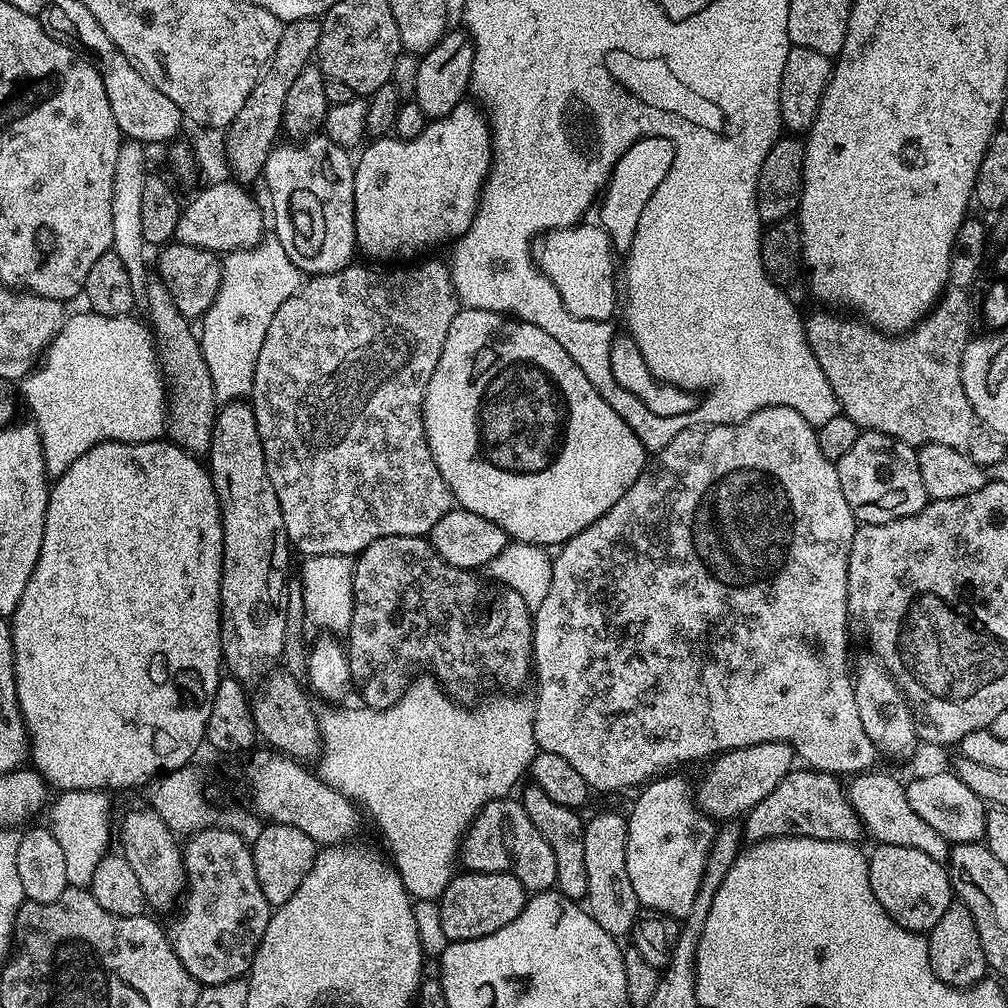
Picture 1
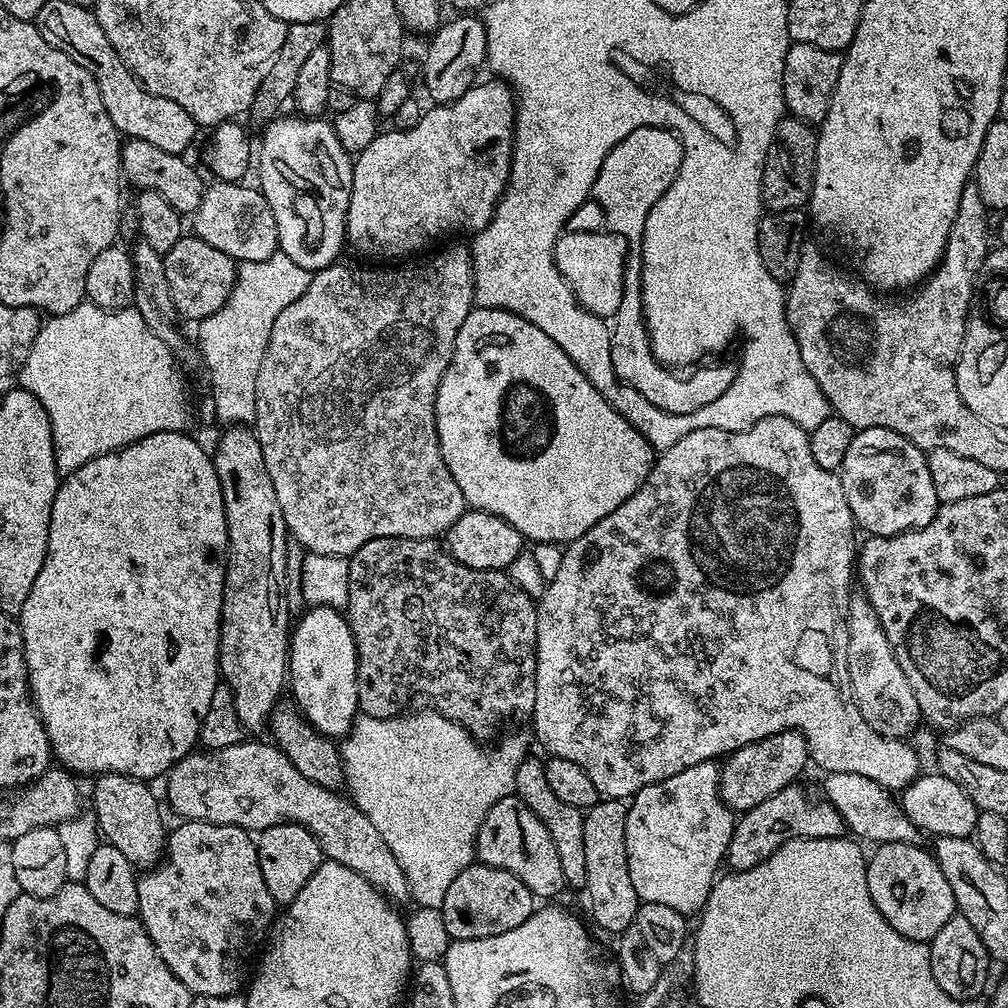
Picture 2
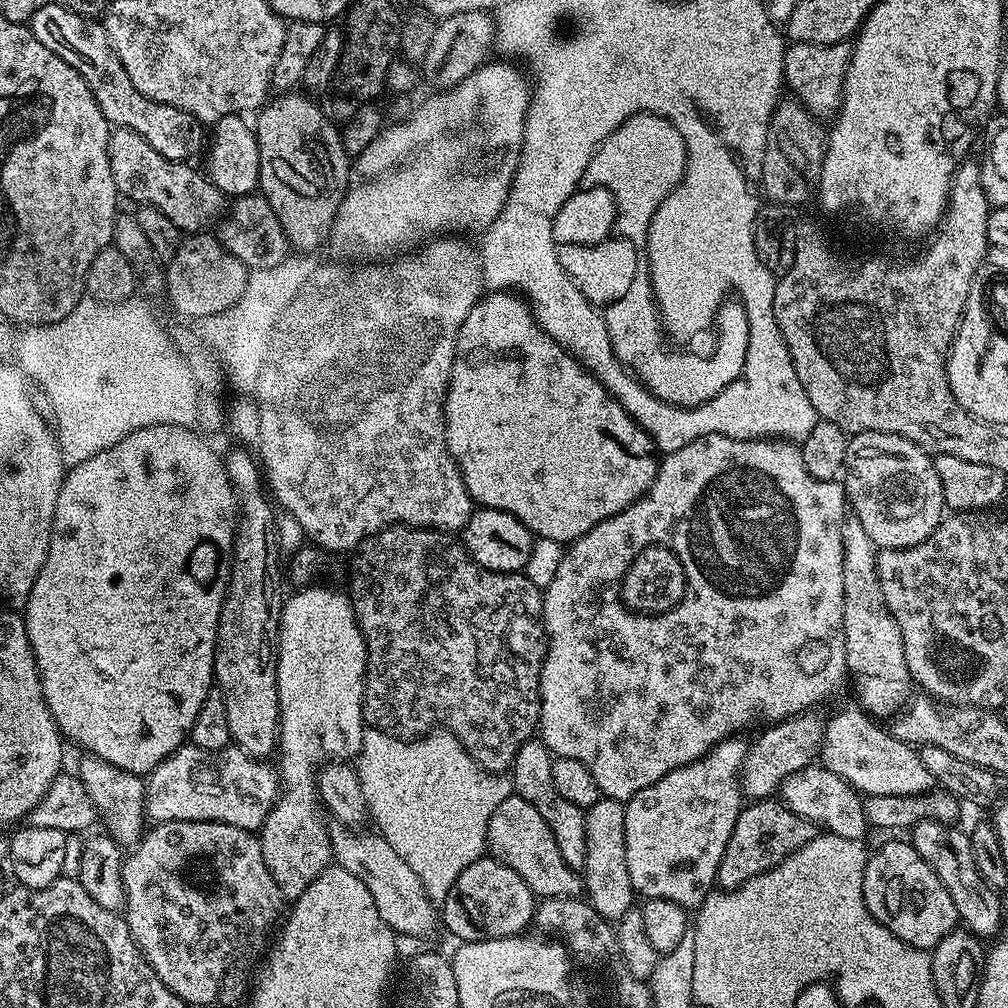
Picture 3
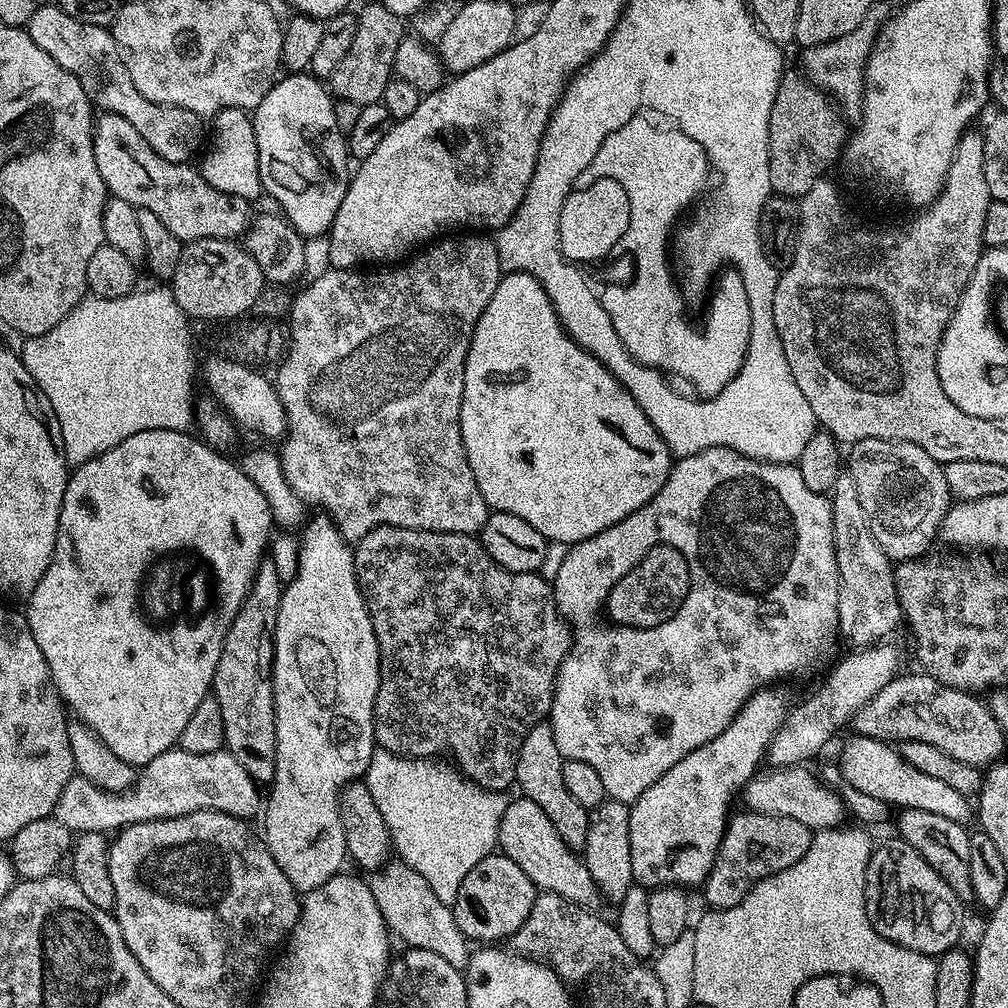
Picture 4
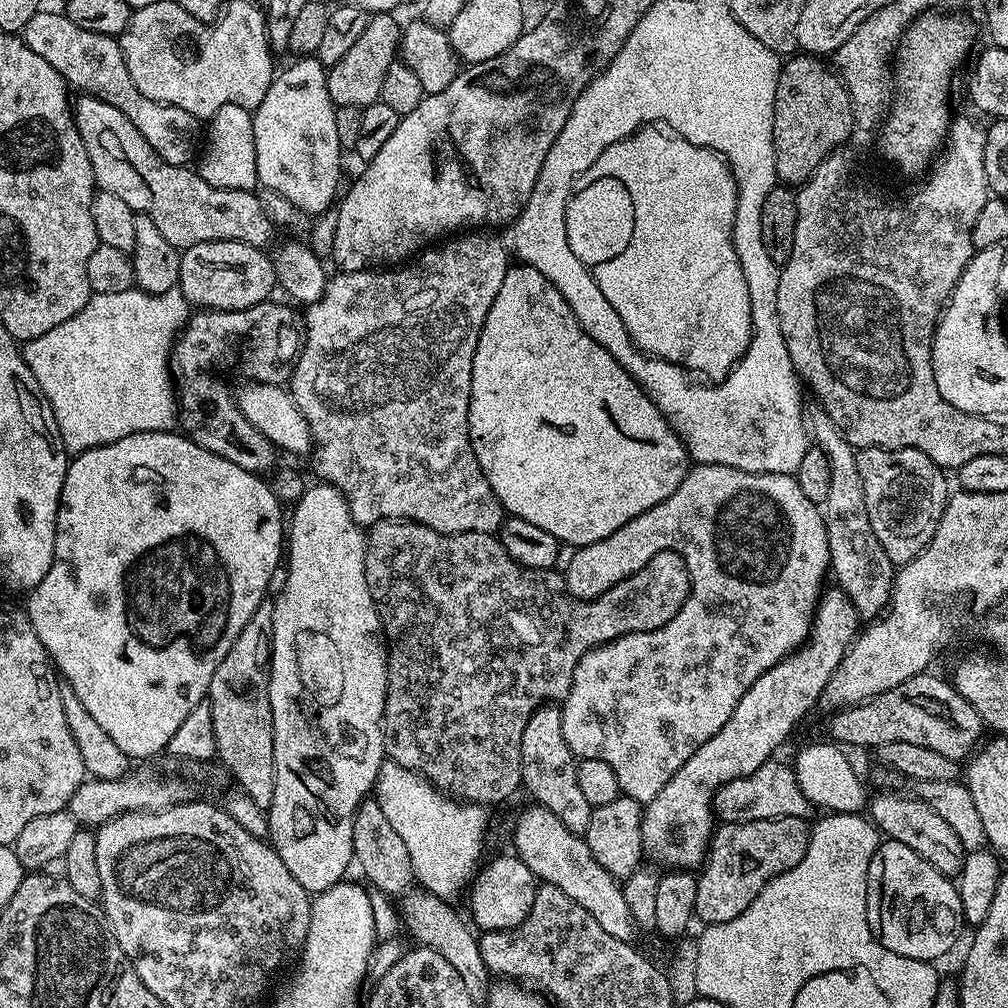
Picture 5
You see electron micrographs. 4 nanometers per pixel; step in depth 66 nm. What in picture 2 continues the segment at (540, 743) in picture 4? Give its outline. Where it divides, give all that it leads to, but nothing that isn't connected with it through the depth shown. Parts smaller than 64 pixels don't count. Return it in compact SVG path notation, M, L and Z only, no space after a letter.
M526 758L518 766L516 775L515 795L519 796L534 814L538 814L538 822L546 826L550 838L554 841L554 850L558 850L558 862L562 862L562 874L565 885L569 889L584 888L586 882L586 846L582 839L582 826L584 825L584 812L579 808L570 806L570 802L562 802L562 798L554 795L550 782L546 782L545 761Z

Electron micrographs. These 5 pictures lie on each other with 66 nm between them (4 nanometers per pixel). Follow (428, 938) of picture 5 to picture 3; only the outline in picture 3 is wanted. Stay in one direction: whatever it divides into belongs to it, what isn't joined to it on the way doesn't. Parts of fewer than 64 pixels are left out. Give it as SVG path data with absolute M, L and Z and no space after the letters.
M339 822L333 823L330 831L333 861L350 874L354 874L354 878L358 878L358 882L362 882L362 886L366 886L366 890L370 890L370 898L374 898L374 906L378 906L378 914L382 914L382 922L386 922L386 926L390 926L393 932L401 937L424 936L427 932L434 931L436 924L438 928L437 905L426 894L418 874L414 874L414 870L410 870L410 866L406 866L406 858L400 857L398 850L394 850L394 846L390 846L390 842L386 842L384 837L379 834L373 834L371 831L368 833L368 830L346 828Z

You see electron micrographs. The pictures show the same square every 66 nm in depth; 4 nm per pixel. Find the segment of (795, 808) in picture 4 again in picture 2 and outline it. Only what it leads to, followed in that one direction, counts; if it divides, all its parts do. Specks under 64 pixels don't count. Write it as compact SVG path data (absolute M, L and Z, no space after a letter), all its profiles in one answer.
M830 772L823 778L825 779L823 799L832 804L834 810L838 810L838 814L844 820L844 827L849 833L853 832L854 835L861 836L856 838L861 841L872 840L873 845L890 842L915 844L921 839L922 832L903 812L899 799L889 789L878 786L878 782L870 778L862 778L862 774L841 772Z

